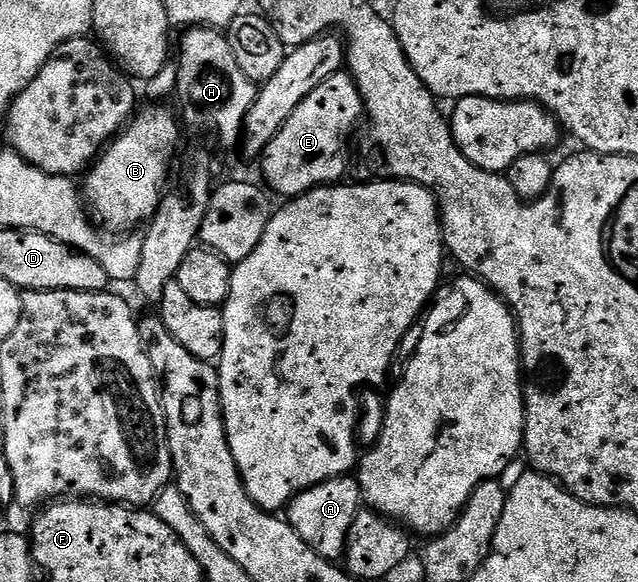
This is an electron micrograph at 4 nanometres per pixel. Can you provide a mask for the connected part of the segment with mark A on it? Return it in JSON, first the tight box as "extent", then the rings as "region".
{"extent":[286,476,361,563],"region":[[[355,476],[330,478],[305,492],[298,494],[291,505],[286,507],[287,522],[317,552],[328,562],[338,563],[347,553],[347,537],[349,528],[353,528],[353,520],[361,509],[359,480]]]}

